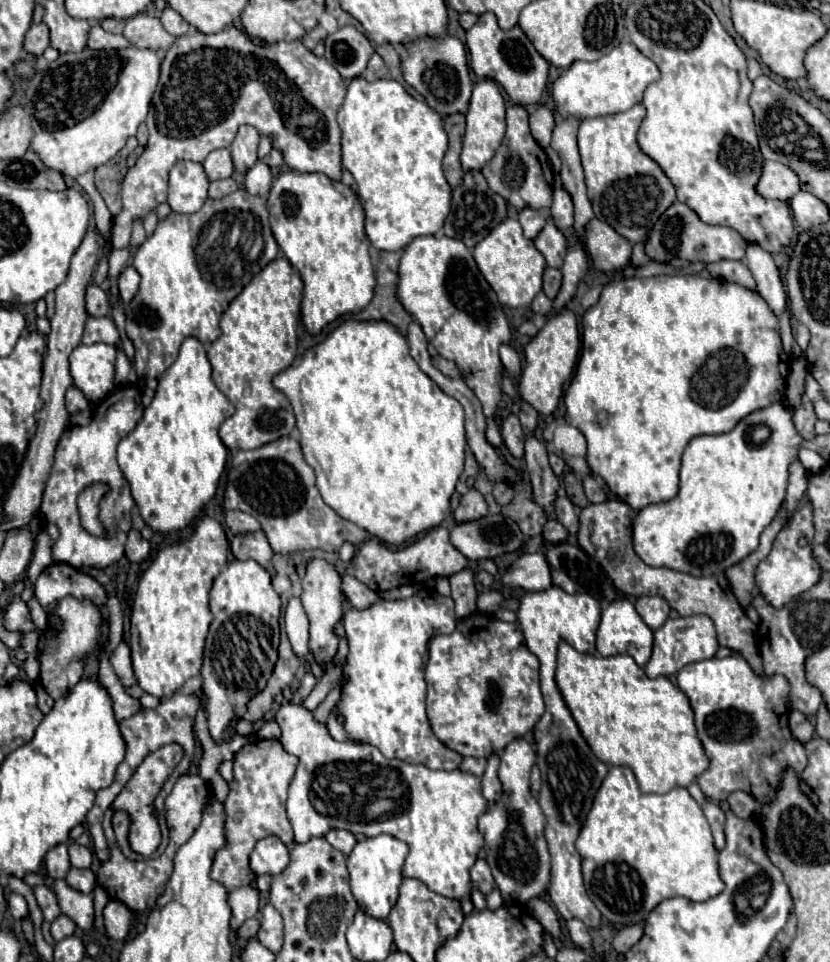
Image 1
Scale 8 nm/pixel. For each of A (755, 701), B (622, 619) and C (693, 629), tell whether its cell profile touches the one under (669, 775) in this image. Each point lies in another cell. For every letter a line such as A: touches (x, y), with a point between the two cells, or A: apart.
A: touches (696, 730)
B: touches (623, 654)
C: touches (653, 678)

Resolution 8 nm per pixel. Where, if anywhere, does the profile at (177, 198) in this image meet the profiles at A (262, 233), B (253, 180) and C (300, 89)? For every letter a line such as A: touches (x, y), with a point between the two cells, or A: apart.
A: touches (192, 212)
B: apart
C: touches (169, 173)

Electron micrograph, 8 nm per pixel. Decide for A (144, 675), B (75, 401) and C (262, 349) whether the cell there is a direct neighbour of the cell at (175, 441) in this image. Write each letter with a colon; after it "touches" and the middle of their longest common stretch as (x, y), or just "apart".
A: touches (197, 519)
B: apart
C: touches (225, 396)

